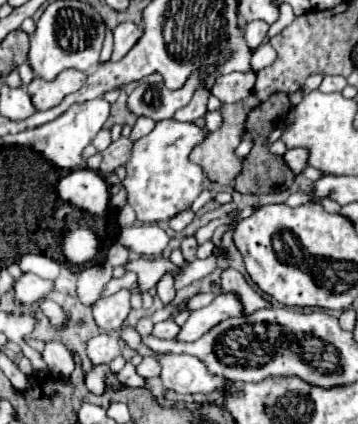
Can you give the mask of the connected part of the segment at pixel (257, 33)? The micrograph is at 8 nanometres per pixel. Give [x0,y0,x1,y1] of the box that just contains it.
[244,20,270,50]

